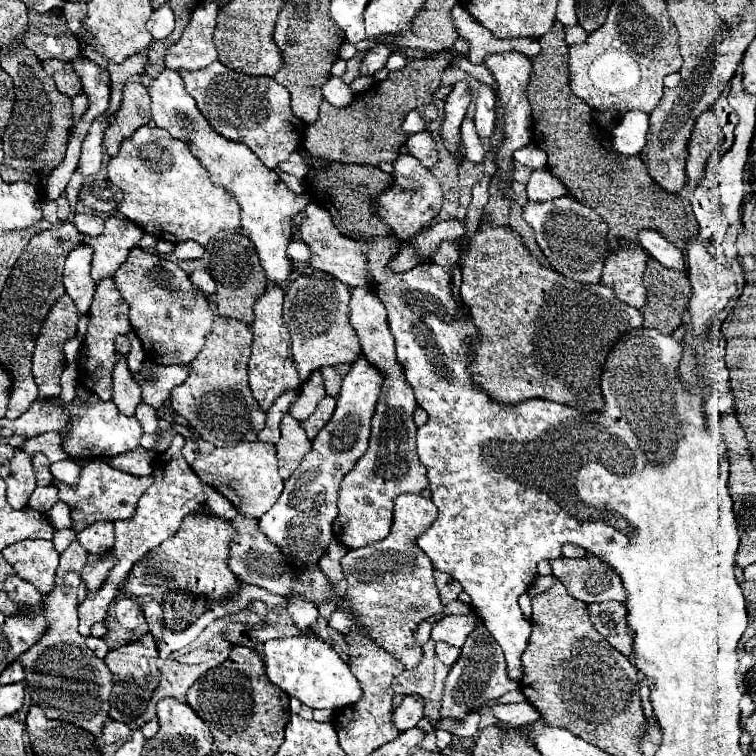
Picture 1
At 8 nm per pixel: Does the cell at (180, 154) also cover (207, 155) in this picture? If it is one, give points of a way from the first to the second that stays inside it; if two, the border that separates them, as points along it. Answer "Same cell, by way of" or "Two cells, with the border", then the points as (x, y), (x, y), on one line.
Two cells, with the border (166, 131), (174, 139), (179, 139), (186, 143), (186, 145), (189, 145), (192, 155), (200, 161), (200, 165), (204, 166), (212, 183)

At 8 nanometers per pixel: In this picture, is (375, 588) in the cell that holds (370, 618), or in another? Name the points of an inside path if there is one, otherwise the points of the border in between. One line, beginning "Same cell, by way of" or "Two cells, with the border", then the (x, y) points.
Same cell, by way of (366, 600)

